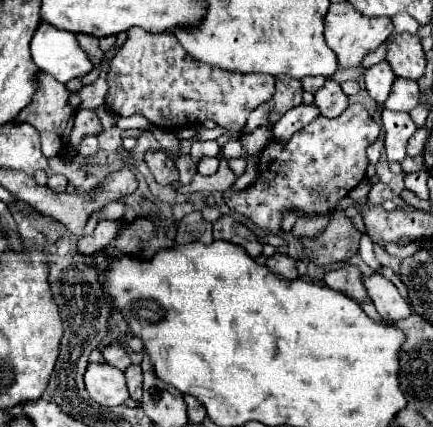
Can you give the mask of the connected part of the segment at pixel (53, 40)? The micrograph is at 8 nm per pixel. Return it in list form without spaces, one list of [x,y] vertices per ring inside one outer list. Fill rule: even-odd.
[[[42,22],[34,32],[30,52],[34,64],[62,84],[92,70],[92,62],[78,46],[74,34],[68,34],[66,30],[60,30],[48,22]]]

